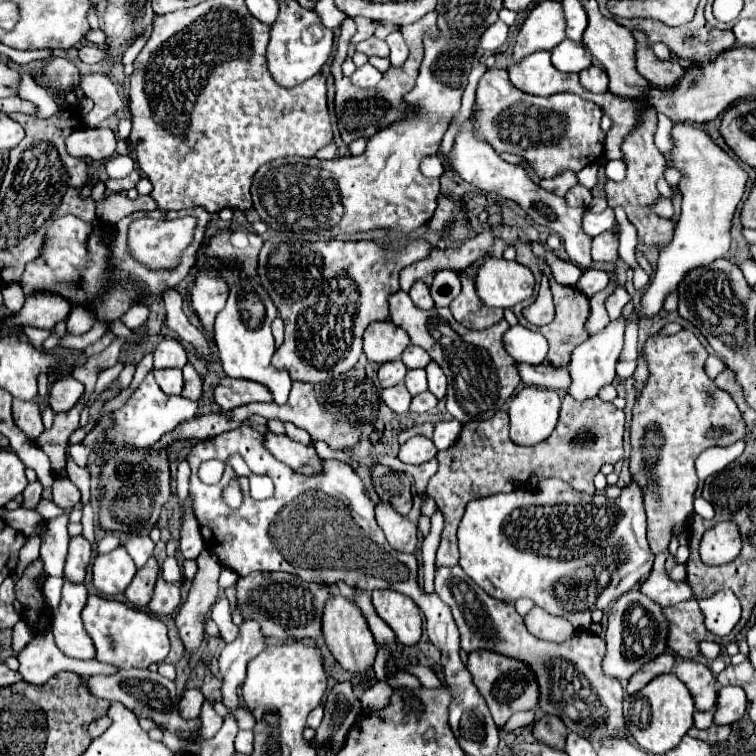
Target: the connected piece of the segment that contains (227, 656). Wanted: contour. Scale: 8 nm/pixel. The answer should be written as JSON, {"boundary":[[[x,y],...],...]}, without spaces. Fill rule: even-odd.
{"boundary":[[[242,622],[240,636],[232,644],[226,644],[218,658],[222,674],[222,702],[230,712],[236,712],[240,708],[240,698],[236,690],[246,680],[248,662],[256,658],[258,652],[264,650],[262,638],[264,636],[256,622]]]}

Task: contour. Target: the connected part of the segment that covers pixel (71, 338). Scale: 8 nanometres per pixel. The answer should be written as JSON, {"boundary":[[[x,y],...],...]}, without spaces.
{"boundary":[[[97,320],[94,326],[85,334],[66,334],[59,342],[59,346],[71,350],[84,350],[97,342],[109,330],[108,323]]]}

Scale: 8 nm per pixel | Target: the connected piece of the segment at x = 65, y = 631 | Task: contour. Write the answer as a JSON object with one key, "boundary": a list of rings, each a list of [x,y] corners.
{"boundary":[[[64,582],[62,600],[52,618],[52,632],[58,648],[72,658],[94,658],[92,638],[82,626],[80,612],[86,604],[86,588],[82,584]]]}

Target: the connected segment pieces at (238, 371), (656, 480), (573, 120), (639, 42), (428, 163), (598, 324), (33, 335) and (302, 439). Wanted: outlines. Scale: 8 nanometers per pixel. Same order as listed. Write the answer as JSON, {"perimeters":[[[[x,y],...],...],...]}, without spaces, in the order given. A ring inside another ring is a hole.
{"perimeters":[[[[236,278],[230,284],[230,296],[228,296],[228,302],[226,302],[224,310],[216,314],[216,320],[214,320],[214,344],[218,346],[220,360],[222,360],[224,372],[228,376],[258,382],[258,384],[266,386],[272,392],[276,404],[284,404],[288,400],[292,380],[290,380],[288,370],[278,370],[278,368],[272,366],[272,352],[276,350],[276,346],[274,346],[274,336],[272,336],[270,324],[272,324],[272,320],[276,316],[278,316],[276,306],[272,304],[270,296],[266,294],[266,290],[258,282],[250,282],[250,278]],[[248,292],[254,292],[262,300],[262,304],[266,308],[264,318],[256,326],[250,324],[250,316],[246,312],[242,312],[242,308],[240,308],[240,302]]],[[[682,330],[674,336],[654,334],[646,340],[644,352],[648,358],[650,376],[646,380],[640,400],[634,406],[634,418],[632,418],[632,428],[630,428],[630,436],[632,436],[630,474],[642,486],[644,506],[646,506],[646,514],[648,514],[648,542],[650,542],[652,552],[658,554],[668,548],[672,528],[684,526],[688,522],[690,514],[694,512],[692,500],[694,500],[694,492],[698,488],[694,460],[698,458],[698,454],[702,450],[706,450],[706,446],[714,446],[714,444],[728,446],[728,444],[744,438],[744,420],[742,420],[740,410],[736,408],[734,400],[730,398],[730,394],[726,394],[724,390],[718,390],[714,386],[714,382],[706,376],[704,360],[708,358],[708,352],[692,332]],[[690,352],[694,352],[696,356],[692,358]],[[714,430],[720,430],[722,436],[708,438],[708,434]]],[[[486,70],[480,78],[478,90],[476,90],[476,102],[474,102],[474,114],[470,118],[472,130],[484,138],[498,154],[510,152],[520,156],[538,178],[554,178],[560,176],[564,170],[580,172],[588,164],[596,164],[604,158],[604,144],[606,144],[606,132],[600,128],[600,116],[602,110],[594,106],[594,102],[588,102],[584,98],[578,98],[570,92],[558,92],[552,96],[532,96],[524,94],[518,88],[512,86],[512,82],[506,78],[506,70]]],[[[630,28],[630,32],[636,40],[636,68],[638,68],[638,72],[652,84],[670,90],[676,84],[676,80],[684,74],[684,68],[672,57],[670,60],[656,58],[648,44],[648,36],[642,30]]],[[[428,156],[422,160],[422,172],[430,178],[440,178],[442,172],[444,172],[444,166],[442,166],[442,158],[440,156]]],[[[612,278],[602,292],[598,292],[598,294],[594,294],[594,296],[590,298],[592,314],[590,314],[590,318],[588,318],[586,322],[586,331],[589,335],[598,333],[598,330],[604,330],[604,328],[610,324],[610,318],[608,318],[608,312],[606,312],[605,302],[606,296],[612,294],[616,287],[616,278]]],[[[21,325],[21,328],[23,333],[27,336],[28,340],[31,342],[31,344],[37,349],[41,348],[43,342],[51,334],[51,331],[49,330],[43,330],[27,325]]],[[[285,422],[284,426],[285,426],[285,434],[289,438],[297,442],[303,443],[305,445],[310,444],[311,437],[306,430],[296,427],[291,422]]]]}

